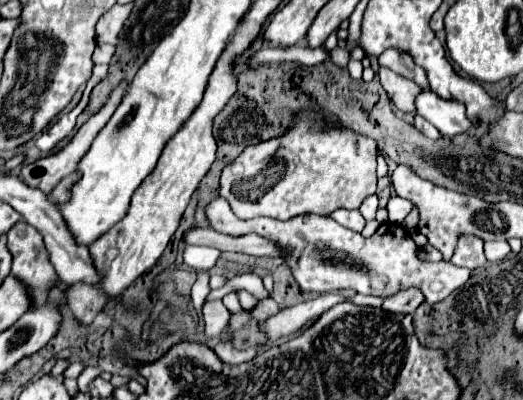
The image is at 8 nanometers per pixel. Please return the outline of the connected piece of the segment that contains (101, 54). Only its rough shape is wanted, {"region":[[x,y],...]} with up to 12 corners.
{"region":[[99,44],[93,52],[95,64],[109,64],[115,46]]}

